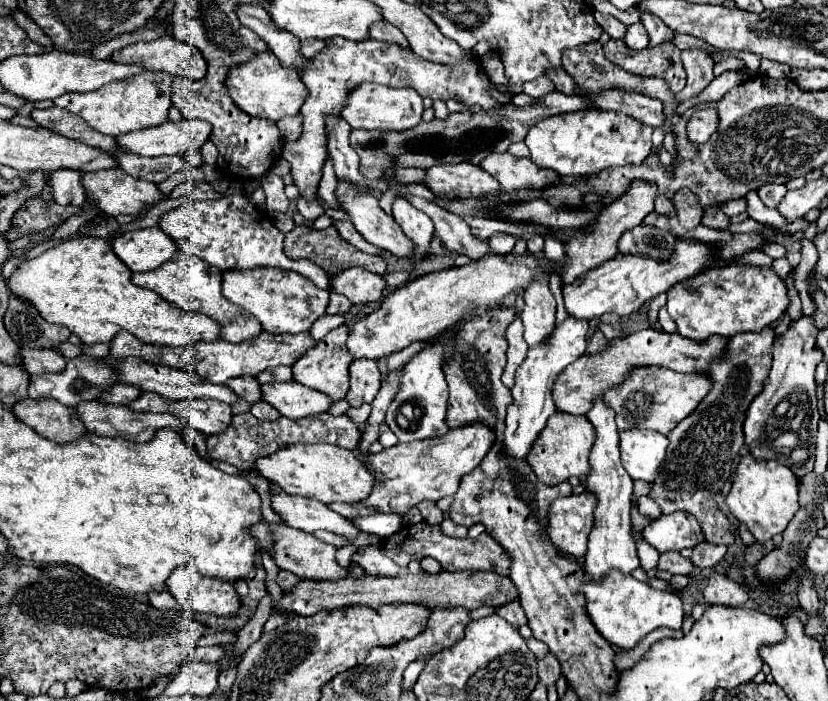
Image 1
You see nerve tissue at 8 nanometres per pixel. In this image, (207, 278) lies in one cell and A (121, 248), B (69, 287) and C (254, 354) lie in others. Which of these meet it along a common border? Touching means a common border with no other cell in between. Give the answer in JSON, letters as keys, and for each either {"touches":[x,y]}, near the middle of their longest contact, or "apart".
{"A":{"touches":[157,267]},"B":{"touches":[176,305]},"C":{"touches":[240,341]}}

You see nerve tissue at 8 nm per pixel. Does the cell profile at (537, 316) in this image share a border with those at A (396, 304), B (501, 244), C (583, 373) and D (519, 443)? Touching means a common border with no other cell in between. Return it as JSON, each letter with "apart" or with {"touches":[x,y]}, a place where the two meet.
{"A":{"touches":[530,280]},"B":"apart","C":"apart","D":{"touches":[546,338]}}

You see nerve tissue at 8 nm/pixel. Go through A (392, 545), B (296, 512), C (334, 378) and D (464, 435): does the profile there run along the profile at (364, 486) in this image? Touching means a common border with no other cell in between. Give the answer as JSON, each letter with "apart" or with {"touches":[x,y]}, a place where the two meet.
{"A":"apart","B":{"touches":[305,497]},"C":"apart","D":{"touches":[373,478]}}

